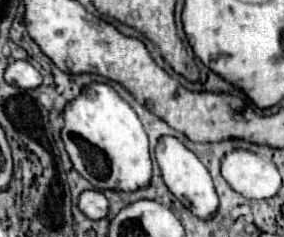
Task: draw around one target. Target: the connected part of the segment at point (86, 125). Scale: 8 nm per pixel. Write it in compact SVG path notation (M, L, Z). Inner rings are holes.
M90 83L84 91L86 95L68 101L62 111L64 127L60 137L74 169L100 191L136 191L146 187L152 177L152 161L148 137L138 115L106 83Z

